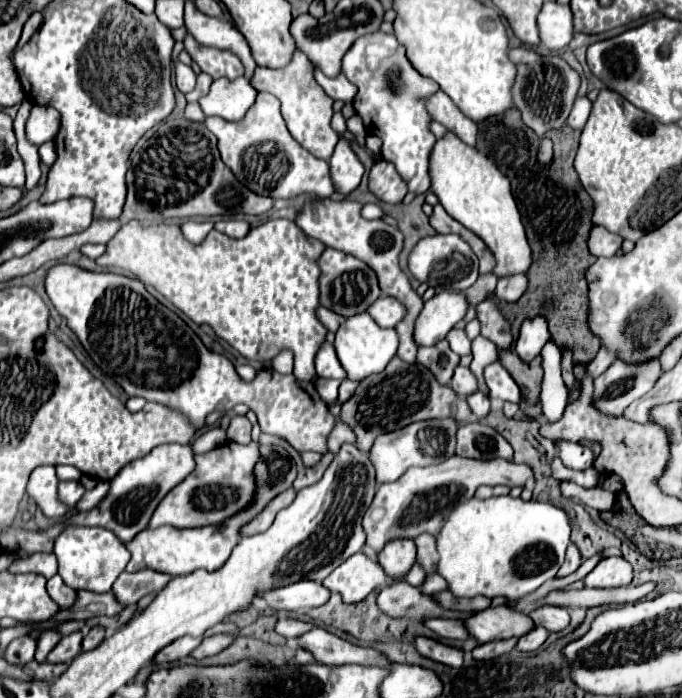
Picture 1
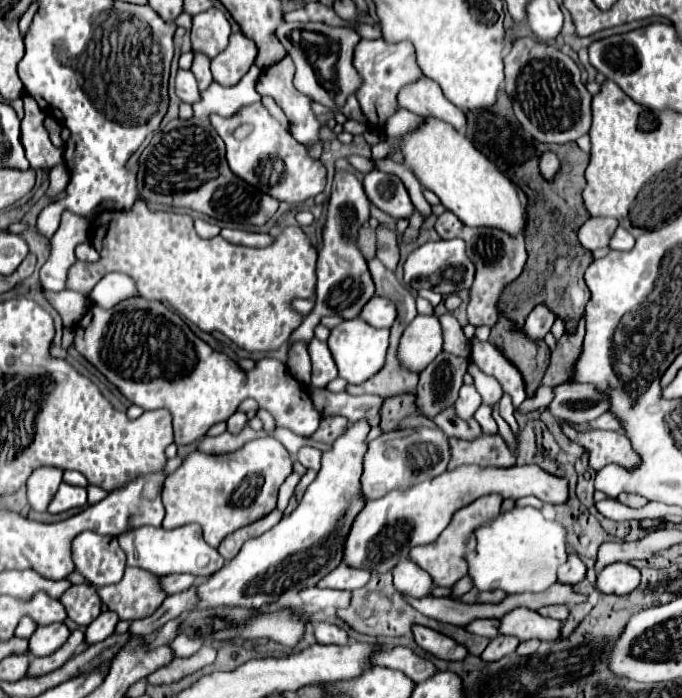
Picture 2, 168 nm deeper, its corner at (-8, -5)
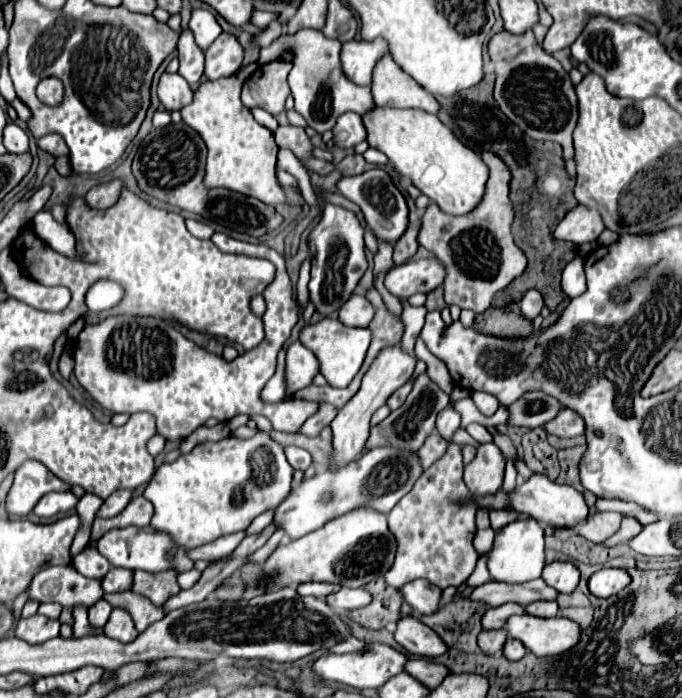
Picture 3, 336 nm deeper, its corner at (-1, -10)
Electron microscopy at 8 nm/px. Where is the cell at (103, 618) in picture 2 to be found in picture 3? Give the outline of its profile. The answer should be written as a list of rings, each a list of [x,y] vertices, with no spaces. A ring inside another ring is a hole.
[[[99,600],[97,604],[93,604],[89,608],[89,624],[93,628],[103,628],[107,624],[111,612],[113,612],[113,606],[109,602],[105,602],[105,600]]]

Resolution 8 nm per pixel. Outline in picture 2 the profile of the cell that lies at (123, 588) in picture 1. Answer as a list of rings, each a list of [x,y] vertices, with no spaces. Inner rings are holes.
[[[182,573],[182,575],[168,575],[168,577],[162,577],[162,587],[168,595],[174,595],[174,593],[180,593],[180,591],[186,591],[194,585],[196,577],[190,575],[190,573]]]

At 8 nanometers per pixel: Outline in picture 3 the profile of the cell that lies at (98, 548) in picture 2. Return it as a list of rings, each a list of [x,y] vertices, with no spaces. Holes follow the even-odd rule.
[[[87,544],[75,558],[73,558],[73,568],[83,574],[85,578],[93,580],[103,580],[105,574],[111,570],[109,560],[97,550],[95,544]]]

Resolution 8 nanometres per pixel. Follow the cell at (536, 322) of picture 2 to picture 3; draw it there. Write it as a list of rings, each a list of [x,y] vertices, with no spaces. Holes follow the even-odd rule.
[[[529,290],[523,296],[523,300],[519,302],[519,308],[521,308],[523,318],[535,320],[541,314],[541,310],[543,310],[543,298],[541,298],[541,294],[537,290]]]

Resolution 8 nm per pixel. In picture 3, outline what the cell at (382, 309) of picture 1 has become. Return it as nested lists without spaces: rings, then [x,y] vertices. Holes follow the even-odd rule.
[[[353,294],[347,300],[347,304],[343,304],[339,310],[339,320],[345,326],[367,328],[371,324],[373,316],[375,316],[375,308],[371,306],[371,302],[365,296],[357,296],[357,294]]]

